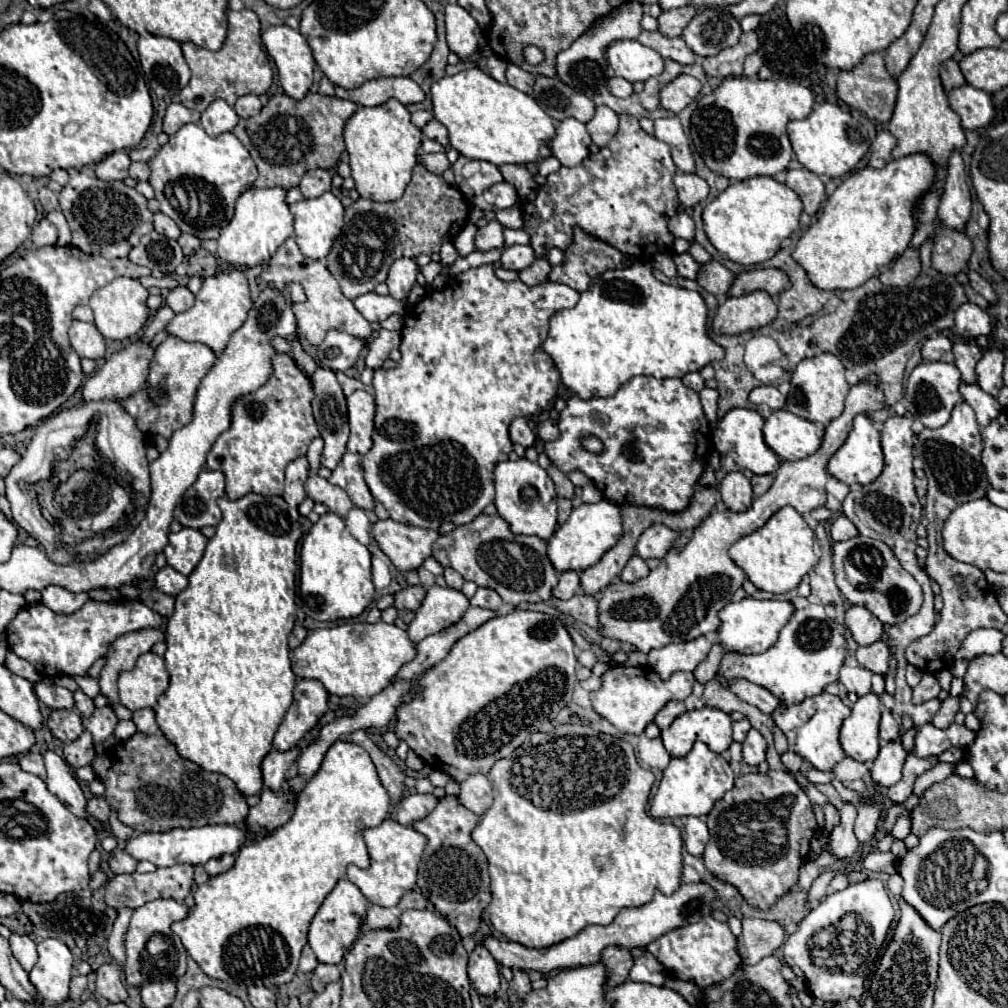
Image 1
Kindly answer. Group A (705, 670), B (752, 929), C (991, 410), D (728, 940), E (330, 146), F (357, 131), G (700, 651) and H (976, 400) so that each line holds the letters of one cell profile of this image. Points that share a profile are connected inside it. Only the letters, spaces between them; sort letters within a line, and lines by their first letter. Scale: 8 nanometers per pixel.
A
B
C H
D
E
F
G

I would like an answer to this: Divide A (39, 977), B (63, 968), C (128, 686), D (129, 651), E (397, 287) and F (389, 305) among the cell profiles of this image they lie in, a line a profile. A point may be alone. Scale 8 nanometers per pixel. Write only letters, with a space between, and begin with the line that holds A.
A B
C
D
E
F

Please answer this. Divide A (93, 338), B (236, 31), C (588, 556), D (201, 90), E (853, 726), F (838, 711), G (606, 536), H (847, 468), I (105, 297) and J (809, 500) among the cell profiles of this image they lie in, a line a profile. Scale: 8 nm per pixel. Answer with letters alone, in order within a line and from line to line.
A
B D
C G
E
F
H
I
J

